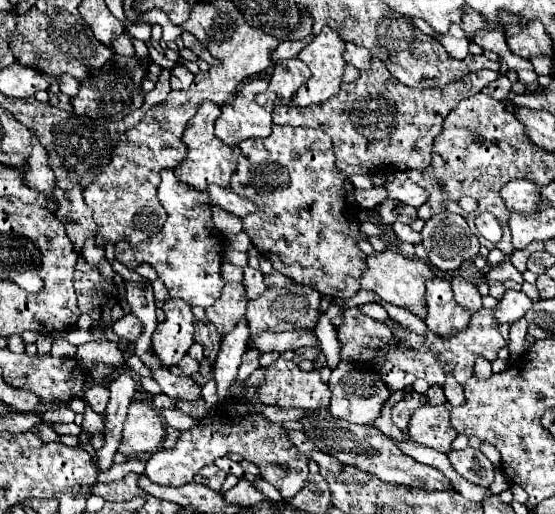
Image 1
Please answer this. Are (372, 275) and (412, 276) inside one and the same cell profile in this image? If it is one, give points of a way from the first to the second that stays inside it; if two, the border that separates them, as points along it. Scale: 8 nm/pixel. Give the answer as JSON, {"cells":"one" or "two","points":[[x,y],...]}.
{"cells":"one","points":[[392,275]]}

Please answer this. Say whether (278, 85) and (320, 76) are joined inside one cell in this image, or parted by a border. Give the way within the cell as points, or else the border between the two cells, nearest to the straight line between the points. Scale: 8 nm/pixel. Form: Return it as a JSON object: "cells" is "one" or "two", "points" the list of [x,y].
{"cells":"two","points":[[289,105],[295,92],[311,77],[309,67],[298,57]]}

